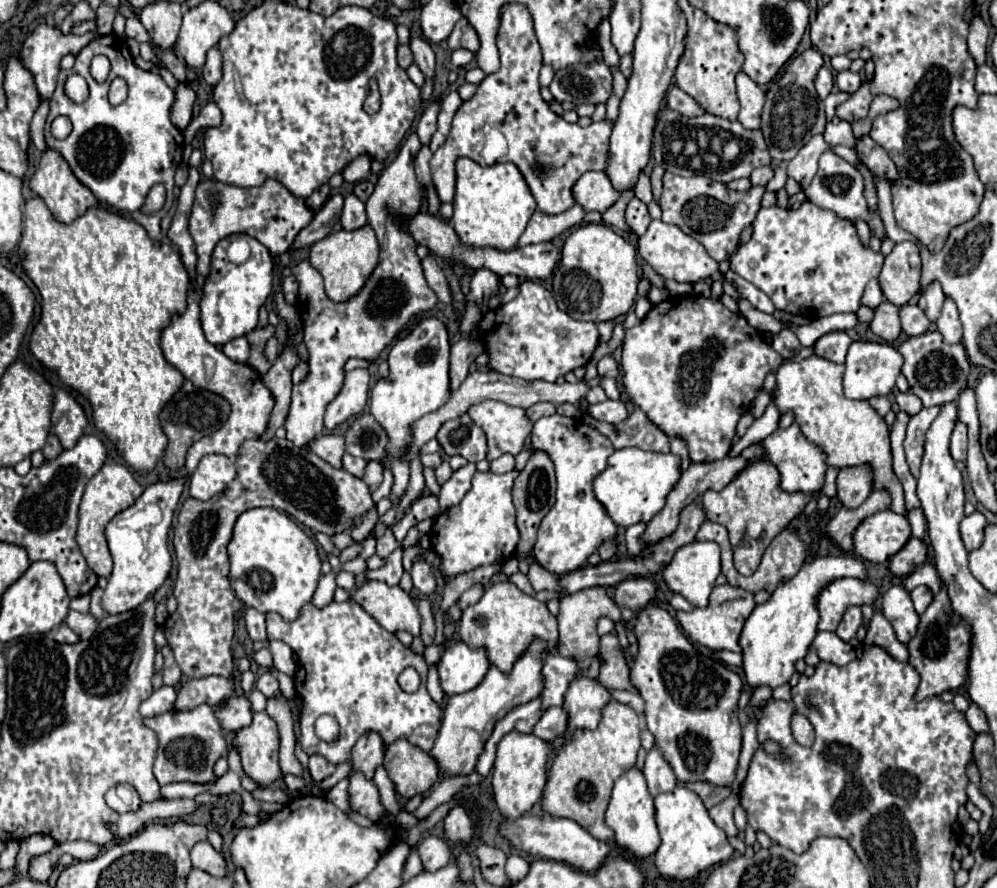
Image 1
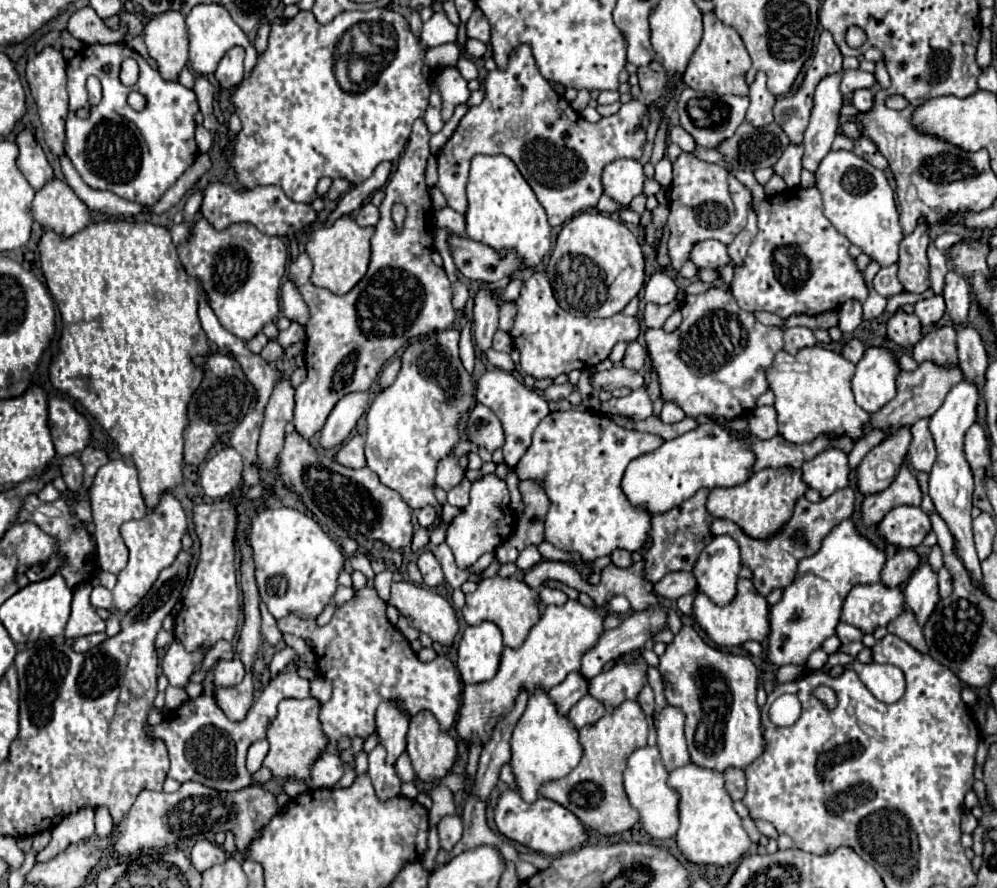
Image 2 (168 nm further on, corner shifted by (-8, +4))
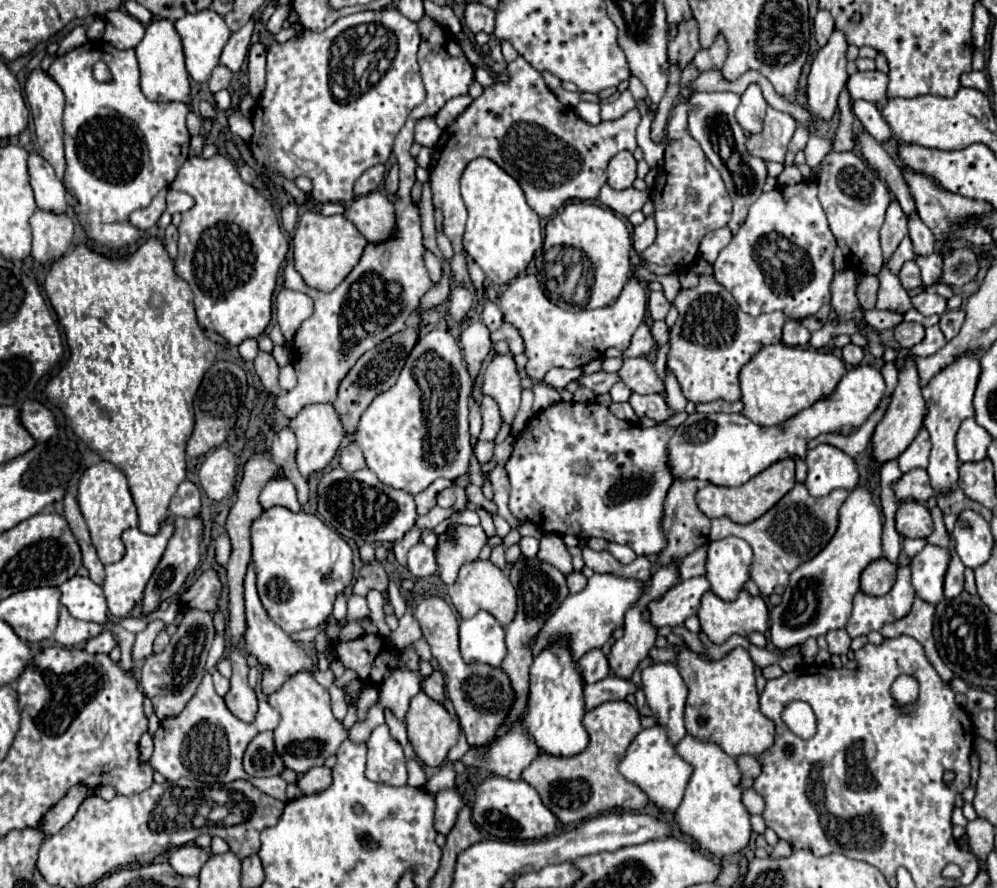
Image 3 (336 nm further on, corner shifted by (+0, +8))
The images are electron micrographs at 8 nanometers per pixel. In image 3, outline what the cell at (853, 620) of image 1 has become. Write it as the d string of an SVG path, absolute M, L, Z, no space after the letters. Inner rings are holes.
M832 630L826 634L826 640L828 640L828 652L830 654L842 656L850 650L850 636L846 630Z

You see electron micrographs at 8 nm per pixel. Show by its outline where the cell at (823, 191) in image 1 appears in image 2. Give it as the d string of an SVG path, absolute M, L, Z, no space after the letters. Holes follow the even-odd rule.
M832 150L816 170L816 188L822 194L826 218L840 234L882 266L890 266L898 260L898 246L904 234L894 204L894 190L882 170L874 168L854 152Z

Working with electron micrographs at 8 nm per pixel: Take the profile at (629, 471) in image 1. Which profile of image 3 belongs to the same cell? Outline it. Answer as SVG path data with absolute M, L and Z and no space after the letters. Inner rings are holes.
M866 364L850 368L836 390L810 408L798 412L778 426L758 426L742 414L690 414L686 422L676 428L670 442L670 466L674 478L698 478L718 486L740 486L768 466L786 458L804 460L808 442L820 434L852 434L878 408L886 384L882 374Z

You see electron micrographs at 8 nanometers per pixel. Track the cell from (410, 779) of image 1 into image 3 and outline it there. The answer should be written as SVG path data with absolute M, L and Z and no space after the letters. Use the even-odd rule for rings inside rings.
M418 692L410 700L410 710L406 714L406 726L408 726L408 738L416 750L416 756L426 764L426 766L440 766L446 760L446 754L452 746L456 746L460 738L460 724L458 720L444 708L442 702L432 700L424 692Z

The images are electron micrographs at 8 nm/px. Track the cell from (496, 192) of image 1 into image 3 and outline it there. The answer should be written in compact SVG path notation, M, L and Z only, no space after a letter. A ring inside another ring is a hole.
M490 158L472 160L460 180L462 198L468 208L464 248L496 286L508 284L526 270L534 252L542 246L542 228L538 214L526 204L520 184L508 176Z

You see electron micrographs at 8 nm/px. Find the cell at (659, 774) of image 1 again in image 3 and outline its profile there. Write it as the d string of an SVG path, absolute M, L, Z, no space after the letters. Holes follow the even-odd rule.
M656 662L642 670L642 690L652 708L656 722L668 722L672 742L678 742L684 730L684 702L688 686L674 662Z

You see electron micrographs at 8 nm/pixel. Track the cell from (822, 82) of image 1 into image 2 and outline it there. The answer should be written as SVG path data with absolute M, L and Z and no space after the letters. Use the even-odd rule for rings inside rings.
M842 70L842 82L840 82L840 92L844 96L850 96L858 88L872 88L876 82L874 74L858 70Z

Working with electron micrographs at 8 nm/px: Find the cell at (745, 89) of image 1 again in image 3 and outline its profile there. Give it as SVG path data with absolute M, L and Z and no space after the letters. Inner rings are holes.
M750 84L746 88L746 92L742 94L740 106L736 110L736 120L744 128L744 132L756 134L756 132L762 130L766 108L768 108L768 104L766 104L766 100L764 100L764 96L760 92L760 86Z

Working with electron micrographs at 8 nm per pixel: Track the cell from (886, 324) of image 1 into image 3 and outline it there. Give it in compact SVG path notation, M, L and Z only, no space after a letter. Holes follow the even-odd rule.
M902 322L894 328L894 336L902 348L912 348L914 344L920 344L924 338L924 326L916 322Z

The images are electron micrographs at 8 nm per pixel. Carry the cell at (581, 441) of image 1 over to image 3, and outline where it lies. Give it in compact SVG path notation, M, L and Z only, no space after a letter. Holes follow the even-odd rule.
M558 402L552 404L550 408L534 414L528 422L528 426L524 428L524 432L516 438L514 442L514 452L510 456L510 460L504 464L504 470L510 478L510 500L508 500L508 508L516 518L526 518L530 522L534 522L544 534L566 534L572 532L576 536L584 536L584 540L588 538L604 538L608 542L618 542L618 544L630 544L630 548L638 554L638 556L658 556L664 548L666 548L666 534L662 528L662 518L664 518L664 500L668 494L668 488L674 482L672 470L670 470L670 452L668 452L668 442L674 436L676 428L672 426L652 426L652 428L640 428L632 422L620 420L616 418L606 406L598 404L598 402Z

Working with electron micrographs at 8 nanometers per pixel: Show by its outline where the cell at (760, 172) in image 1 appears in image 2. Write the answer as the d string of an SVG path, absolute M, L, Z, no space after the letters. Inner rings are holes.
M790 144L790 146L784 150L782 158L772 166L774 174L782 176L784 182L788 184L788 188L798 188L798 184L800 184L800 170L802 170L800 158L802 158L802 152L804 152L802 146Z

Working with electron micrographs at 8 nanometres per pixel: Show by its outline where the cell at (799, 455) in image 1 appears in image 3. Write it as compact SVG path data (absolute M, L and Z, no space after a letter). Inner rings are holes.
M818 444L808 452L806 486L812 496L828 496L836 488L852 490L858 484L858 466L836 446Z

